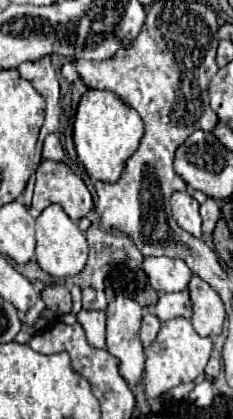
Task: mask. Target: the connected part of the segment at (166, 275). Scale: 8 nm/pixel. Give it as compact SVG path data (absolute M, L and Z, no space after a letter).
M146 257L140 265L156 291L182 291L188 287L192 271L182 259Z

